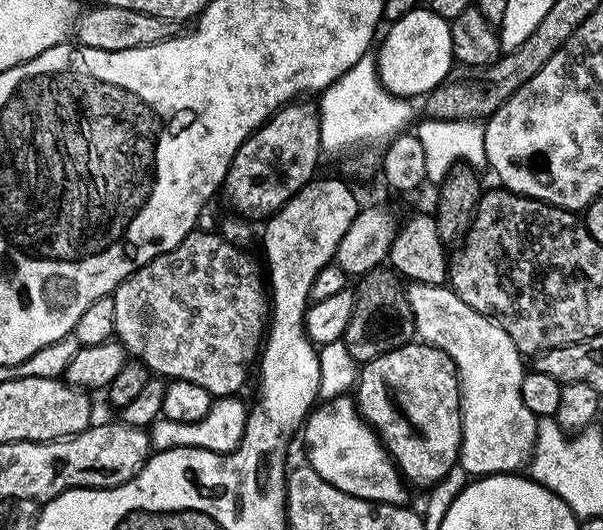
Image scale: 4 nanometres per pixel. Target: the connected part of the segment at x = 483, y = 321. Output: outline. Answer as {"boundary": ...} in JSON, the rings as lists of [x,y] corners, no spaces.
{"boundary":[[[409,281],[405,285],[407,303],[411,303],[411,315],[416,336],[426,345],[441,349],[455,363],[457,368],[457,386],[461,388],[461,451],[459,454],[460,468],[473,473],[474,478],[491,477],[495,473],[517,473],[528,462],[533,444],[537,438],[538,418],[527,411],[523,404],[523,379],[527,365],[523,355],[511,343],[511,335],[497,326],[491,317],[479,315],[455,291],[445,285],[428,285],[418,281]]]}

